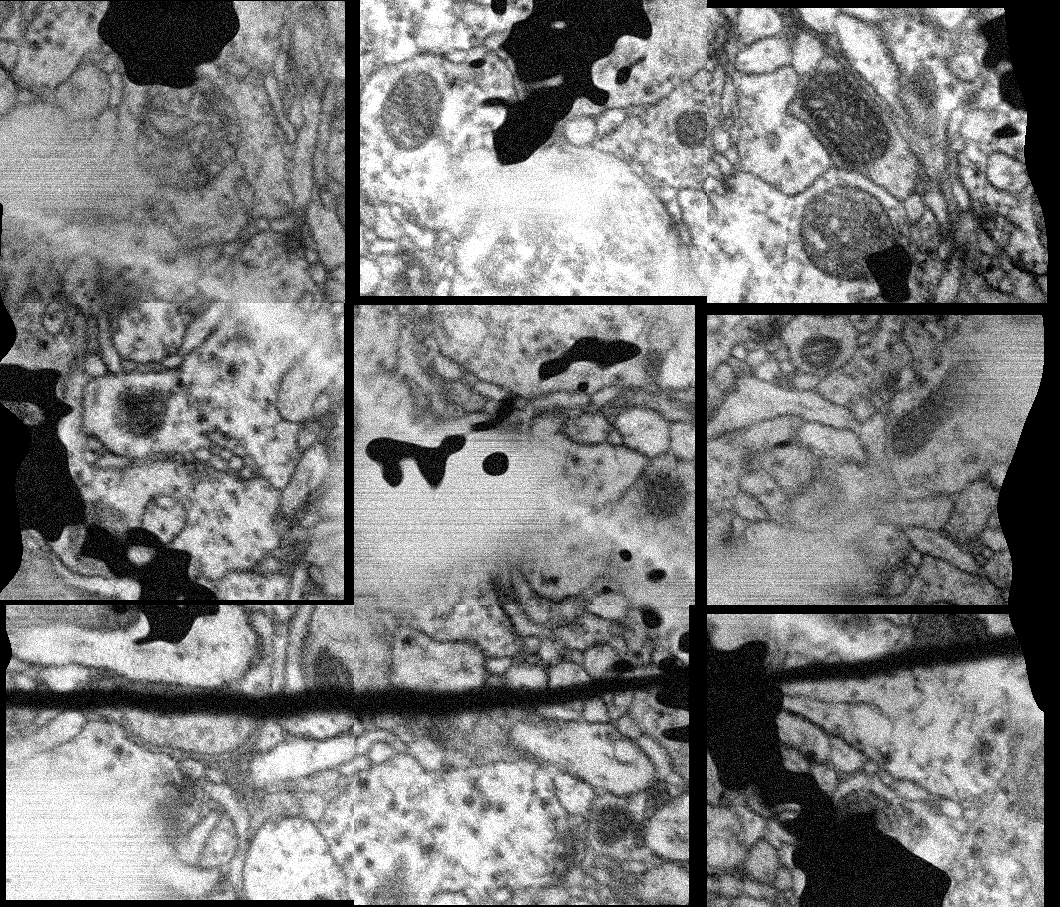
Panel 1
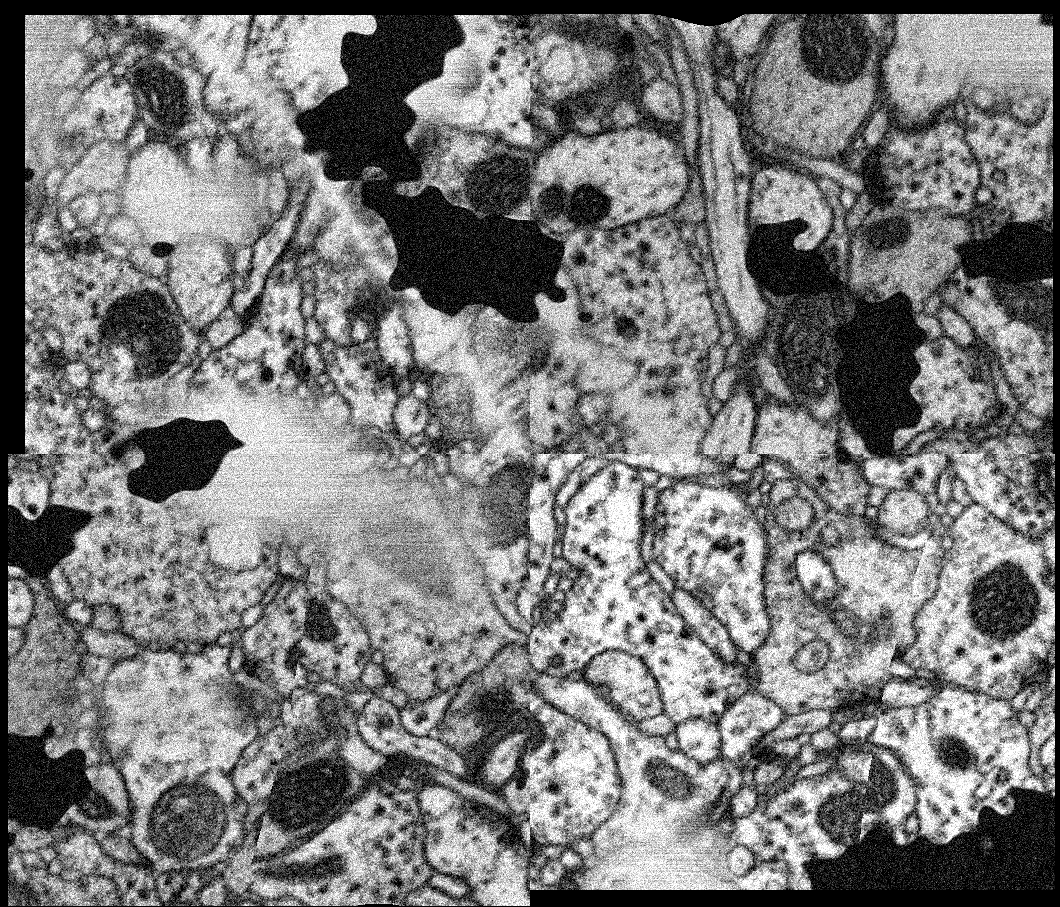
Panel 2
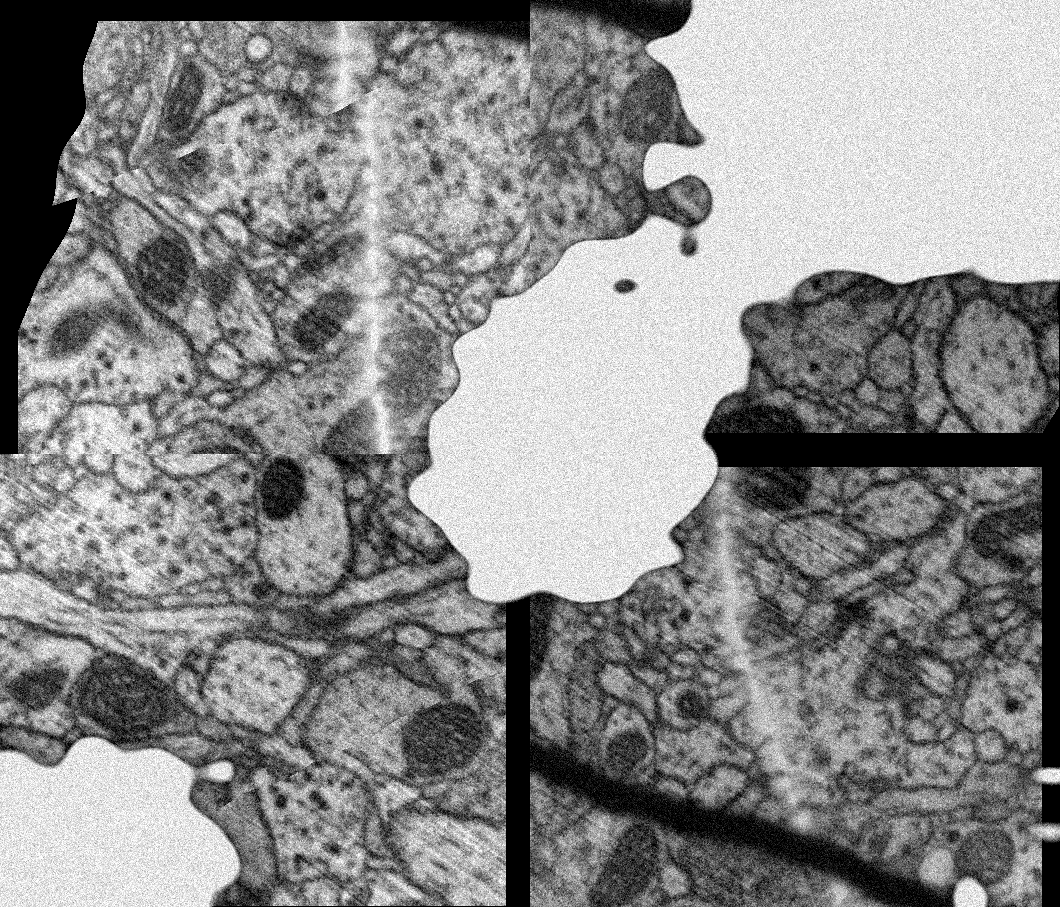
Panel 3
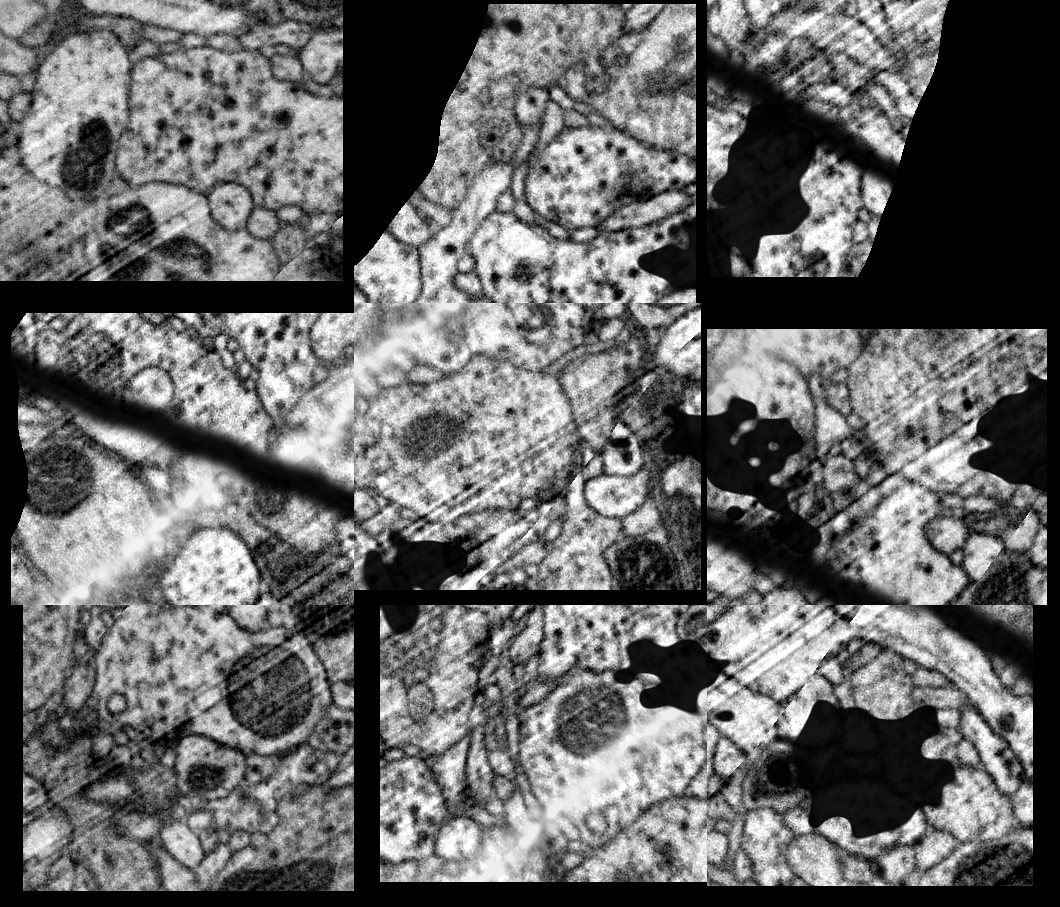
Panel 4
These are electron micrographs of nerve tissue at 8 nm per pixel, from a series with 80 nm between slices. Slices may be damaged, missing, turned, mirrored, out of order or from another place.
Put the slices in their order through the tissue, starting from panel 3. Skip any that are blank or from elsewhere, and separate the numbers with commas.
3, 2, 4, 1

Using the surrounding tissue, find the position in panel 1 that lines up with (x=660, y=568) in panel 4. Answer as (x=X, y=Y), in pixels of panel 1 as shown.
(x=846, y=94)

